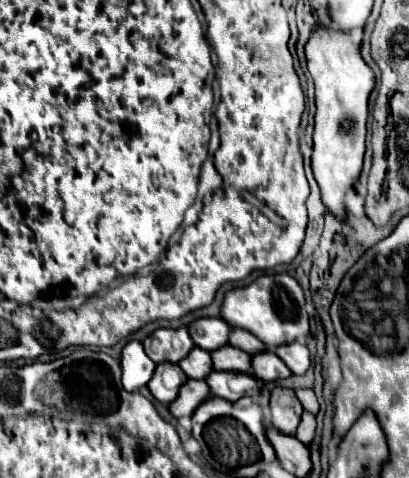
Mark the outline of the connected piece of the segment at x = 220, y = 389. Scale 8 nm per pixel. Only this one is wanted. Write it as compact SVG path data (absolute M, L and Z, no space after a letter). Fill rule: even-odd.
M212 371L208 377L206 377L206 383L210 385L212 393L216 397L222 397L222 399L228 399L228 401L236 401L238 395L234 391L230 391L228 387L228 379L230 379L232 373L228 371Z

